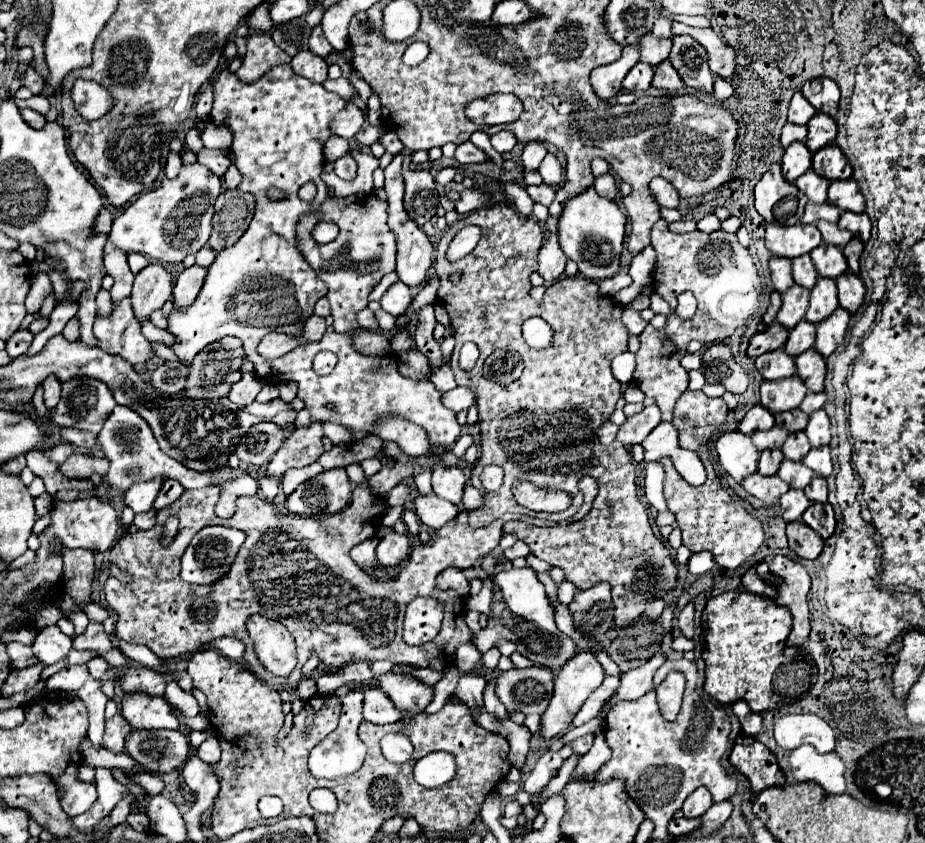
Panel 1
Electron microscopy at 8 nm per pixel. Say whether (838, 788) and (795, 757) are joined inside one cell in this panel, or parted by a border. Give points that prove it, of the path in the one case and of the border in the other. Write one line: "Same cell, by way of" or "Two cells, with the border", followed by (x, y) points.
Same cell, by way of (817, 768)

